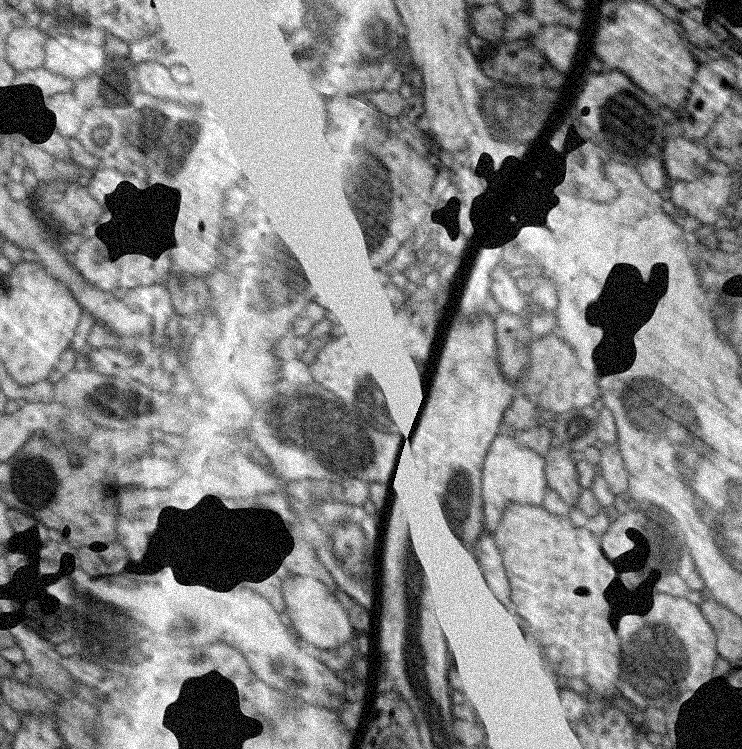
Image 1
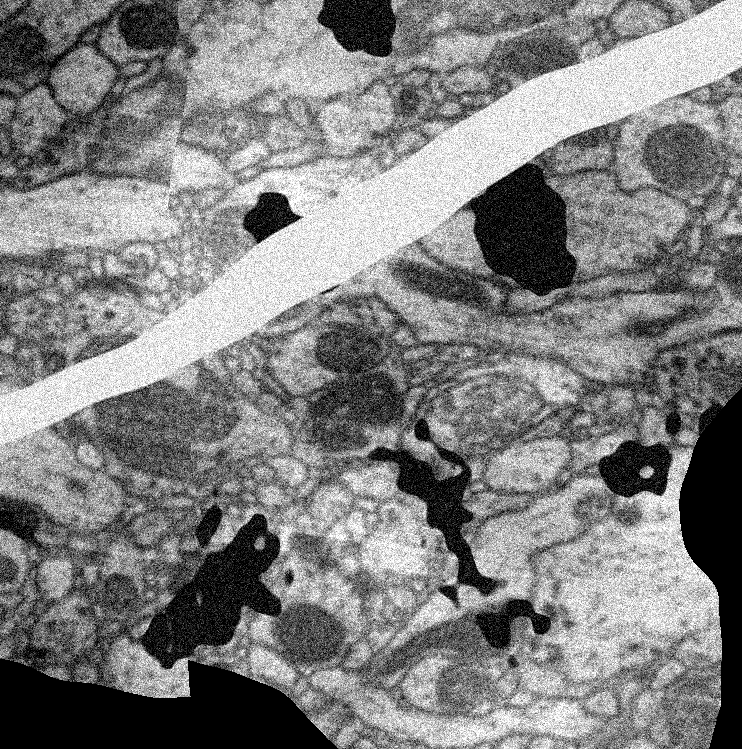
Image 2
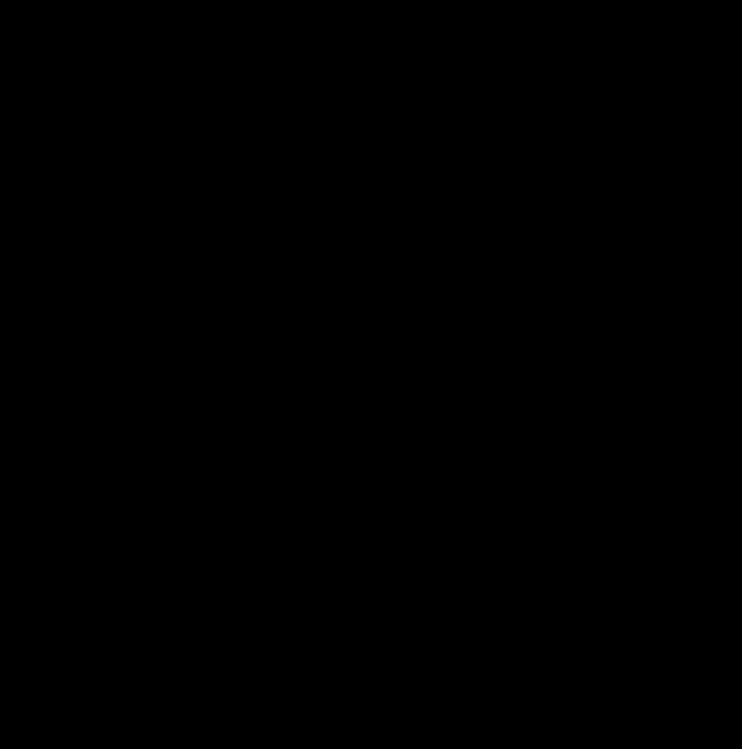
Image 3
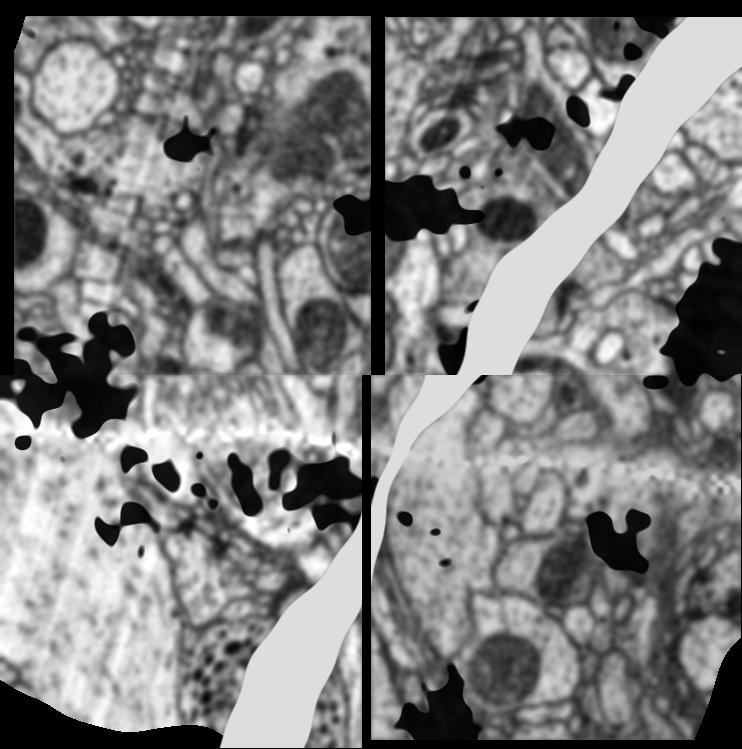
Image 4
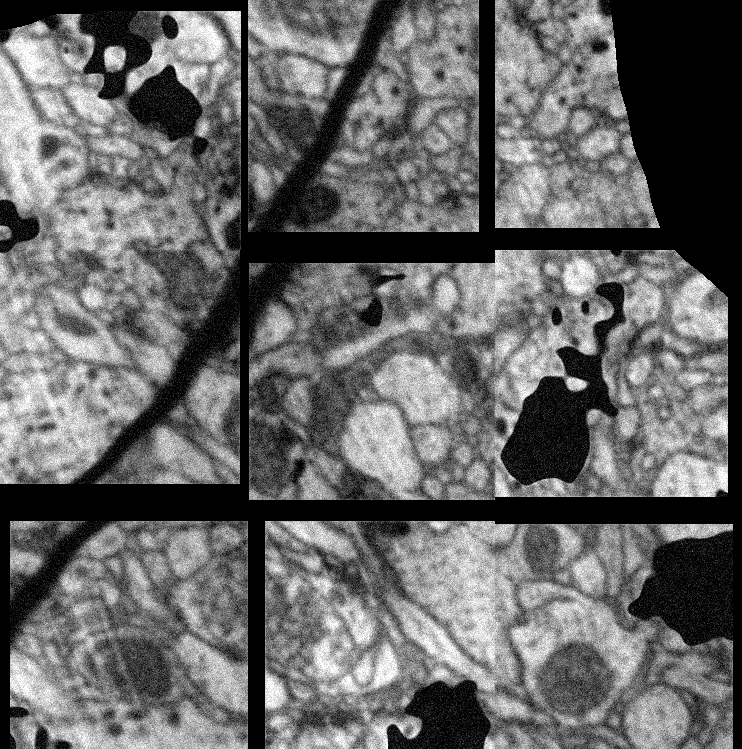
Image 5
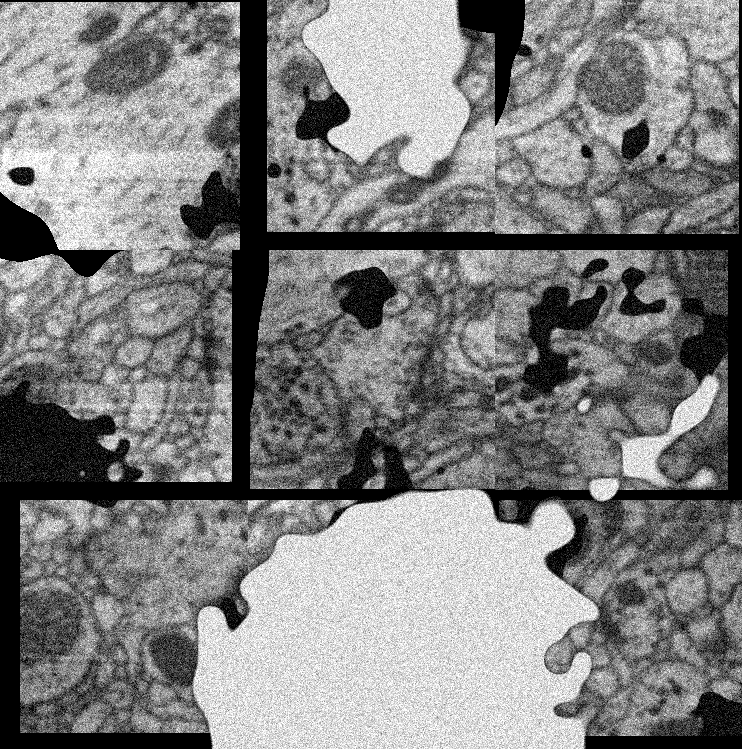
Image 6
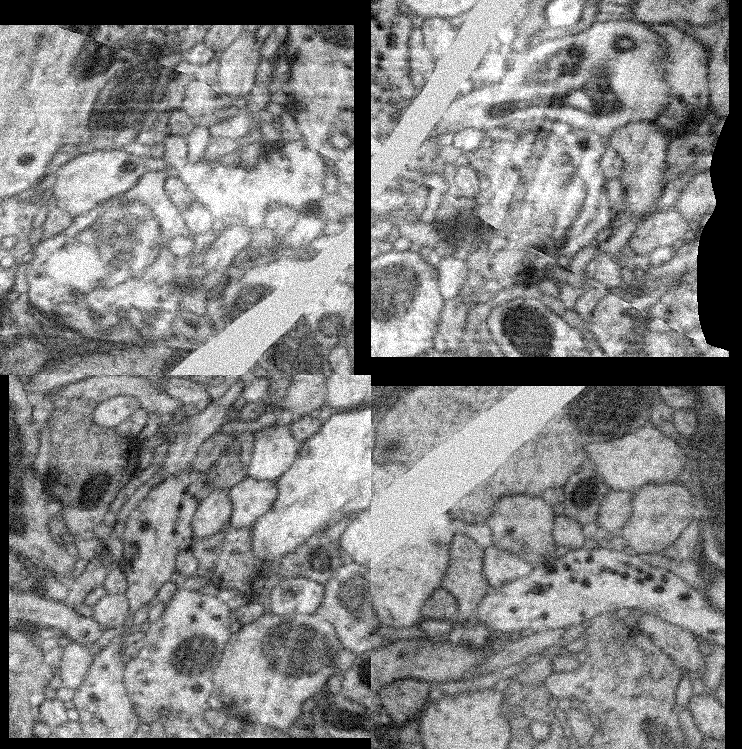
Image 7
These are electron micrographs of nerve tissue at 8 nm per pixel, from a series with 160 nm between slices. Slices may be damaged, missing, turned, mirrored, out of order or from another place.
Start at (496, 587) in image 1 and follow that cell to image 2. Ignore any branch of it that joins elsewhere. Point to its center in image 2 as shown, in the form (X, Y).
(528, 299)

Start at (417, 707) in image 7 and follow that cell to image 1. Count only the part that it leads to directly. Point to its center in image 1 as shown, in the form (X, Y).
(729, 631)

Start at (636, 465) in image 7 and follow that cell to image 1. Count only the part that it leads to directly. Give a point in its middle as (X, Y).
(512, 471)

